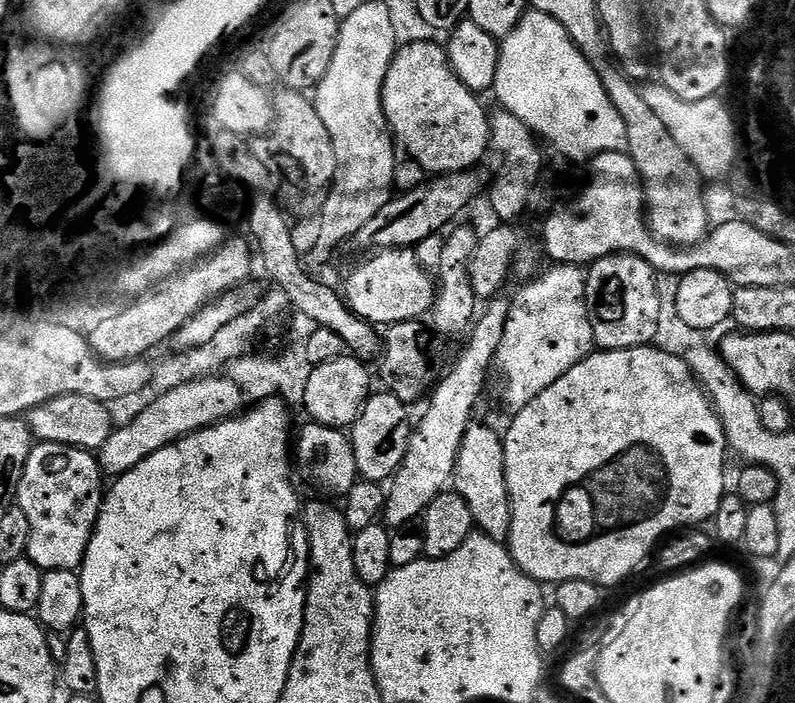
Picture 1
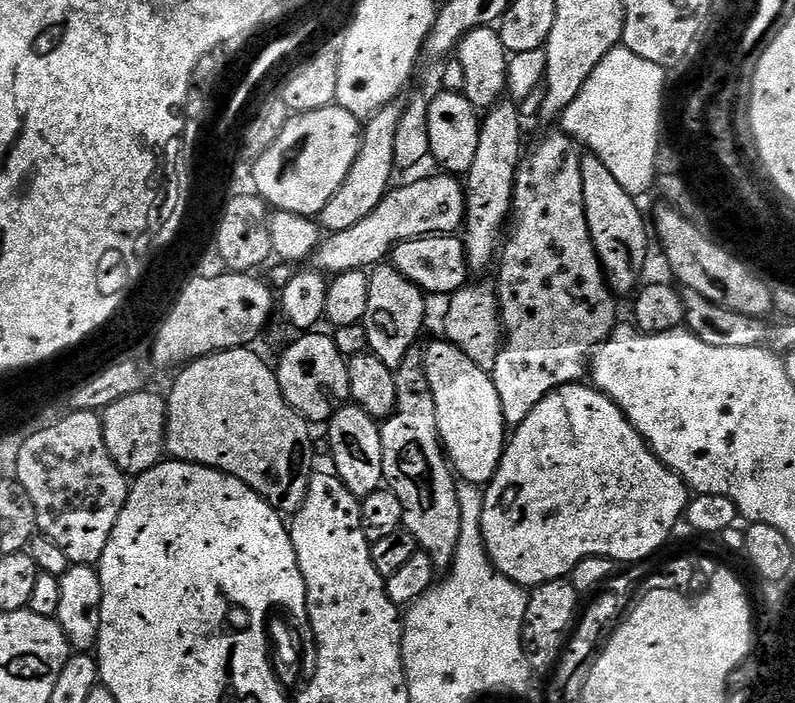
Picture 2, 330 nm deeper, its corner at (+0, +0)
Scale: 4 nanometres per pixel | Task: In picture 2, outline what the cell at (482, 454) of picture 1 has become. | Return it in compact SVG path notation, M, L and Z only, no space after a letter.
M439 338L428 349L423 349L424 373L430 382L430 394L434 394L434 406L438 410L438 430L440 442L448 458L448 463L455 475L463 483L486 486L494 478L498 466L502 462L502 454L506 447L506 425L502 414L502 401L498 398L498 390L494 390L494 382L489 369L474 366L458 346L448 339Z

